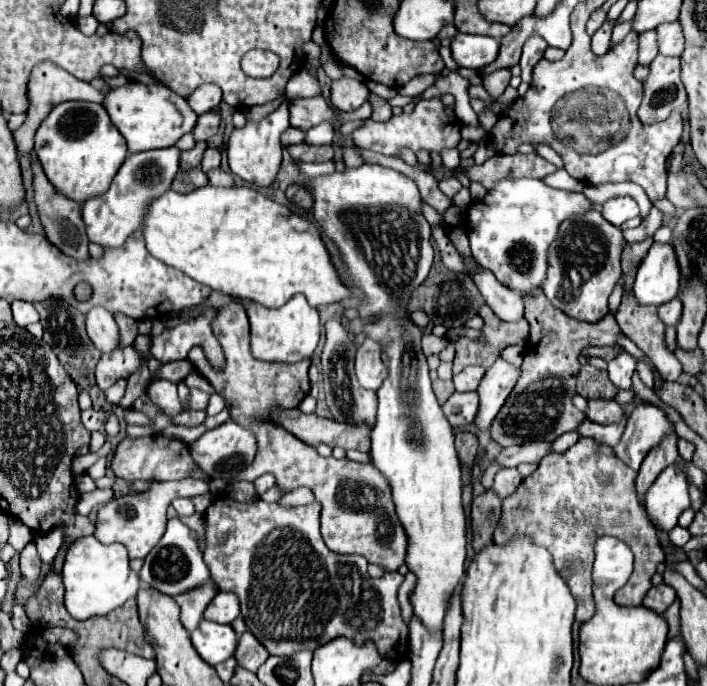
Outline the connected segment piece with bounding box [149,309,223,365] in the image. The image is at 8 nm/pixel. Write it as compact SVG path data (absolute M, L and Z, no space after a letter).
M203 309L197 317L181 321L175 327L165 327L161 335L151 337L151 355L159 363L171 363L177 359L187 359L191 347L199 345L205 349L213 365L221 365L223 351L221 347L215 347L215 335L211 329L211 321L215 317L217 309Z

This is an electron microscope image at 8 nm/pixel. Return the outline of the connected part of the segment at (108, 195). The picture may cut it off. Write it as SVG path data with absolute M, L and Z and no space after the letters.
M167 147L167 149L153 149L153 151L143 151L129 155L121 169L117 171L111 187L83 205L83 221L87 229L87 237L91 243L105 247L121 247L127 237L141 227L143 215L145 215L145 205L163 195L169 187L171 181L179 169L179 149L177 147Z

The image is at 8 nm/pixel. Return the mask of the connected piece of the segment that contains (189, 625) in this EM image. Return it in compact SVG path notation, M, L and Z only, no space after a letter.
M207 583L199 589L193 589L177 597L177 603L181 607L181 623L187 631L193 631L201 623L203 611L211 603L211 599L217 595L217 591L219 589L215 583Z

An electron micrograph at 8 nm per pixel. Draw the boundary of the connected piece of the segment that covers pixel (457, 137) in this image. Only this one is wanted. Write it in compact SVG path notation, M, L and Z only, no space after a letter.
M435 97L429 101L419 101L413 109L413 113L401 113L397 117L391 117L387 123L377 123L377 121L367 121L361 129L353 131L353 141L357 147L371 149L381 155L397 157L401 149L411 149L413 153L419 153L419 149L425 149L429 153L441 153L445 149L457 147L461 140L459 121L455 117L449 117L445 113L443 103Z

